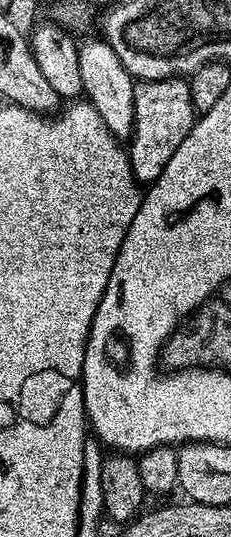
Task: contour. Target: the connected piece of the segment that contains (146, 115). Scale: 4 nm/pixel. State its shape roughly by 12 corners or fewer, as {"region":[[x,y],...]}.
{"region":[[189,80],[135,84],[128,156],[158,178],[195,120]]}

